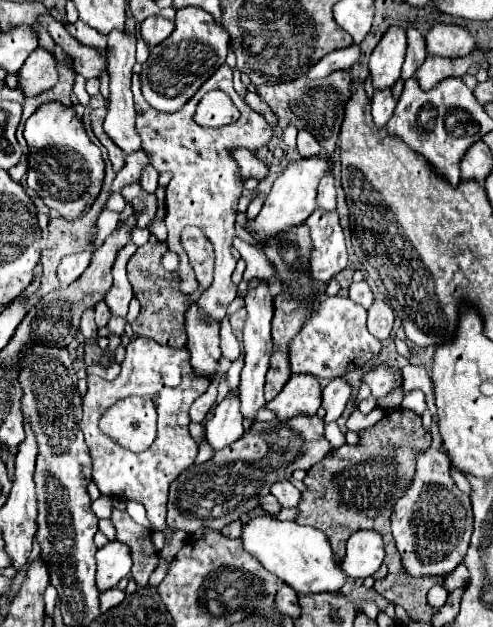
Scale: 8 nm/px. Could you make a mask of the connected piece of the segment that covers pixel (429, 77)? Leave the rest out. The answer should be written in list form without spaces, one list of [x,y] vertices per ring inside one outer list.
[[[428,55],[426,61],[416,69],[414,79],[418,81],[422,91],[432,89],[436,83],[448,77],[462,77],[468,67],[472,65],[472,57],[462,57],[462,59],[446,59],[446,57],[436,57]]]

